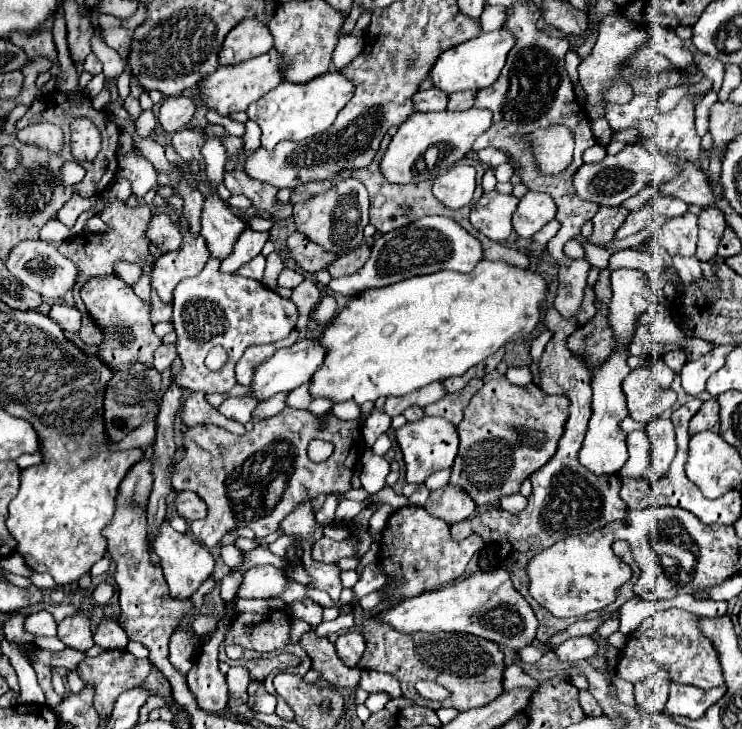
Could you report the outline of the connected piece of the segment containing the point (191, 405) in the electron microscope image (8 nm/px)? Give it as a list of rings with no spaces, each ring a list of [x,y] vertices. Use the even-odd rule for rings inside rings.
[[[194,392],[186,402],[184,402],[184,408],[182,408],[182,422],[186,426],[198,426],[198,424],[216,424],[216,426],[222,426],[226,430],[230,430],[232,434],[238,434],[238,436],[244,436],[246,430],[242,424],[238,422],[232,422],[228,418],[224,418],[214,406],[210,406],[204,398],[202,392]]]

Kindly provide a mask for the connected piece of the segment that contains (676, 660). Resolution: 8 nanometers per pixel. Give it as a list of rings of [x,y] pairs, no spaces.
[[[680,608],[660,610],[654,616],[646,618],[634,632],[630,632],[626,636],[624,648],[620,650],[618,664],[616,664],[616,674],[624,680],[630,680],[632,656],[638,656],[642,652],[648,652],[652,662],[658,668],[668,670],[670,682],[680,682],[680,684],[696,686],[696,688],[702,688],[702,690],[710,690],[710,688],[716,688],[716,686],[724,684],[718,652],[716,652],[712,640],[708,640],[708,636],[704,636],[704,632],[700,632],[698,616],[690,614],[686,610],[680,610]]]

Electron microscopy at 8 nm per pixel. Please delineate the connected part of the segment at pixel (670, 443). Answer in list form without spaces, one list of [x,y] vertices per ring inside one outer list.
[[[668,416],[652,418],[646,424],[646,434],[650,441],[650,471],[644,482],[658,484],[658,480],[666,474],[676,454],[676,440],[674,440],[674,426]]]

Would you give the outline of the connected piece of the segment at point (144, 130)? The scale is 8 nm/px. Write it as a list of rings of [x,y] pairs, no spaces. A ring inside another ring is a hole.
[[[144,110],[142,116],[136,120],[136,134],[140,138],[148,138],[156,128],[156,118],[152,114],[152,110]]]

